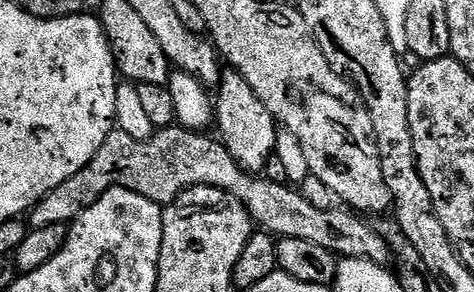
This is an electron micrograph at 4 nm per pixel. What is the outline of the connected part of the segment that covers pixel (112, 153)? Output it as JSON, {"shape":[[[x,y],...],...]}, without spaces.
{"shape":[[[174,124],[158,129],[147,140],[135,140],[135,136],[127,136],[127,132],[113,129],[107,140],[103,140],[103,148],[91,156],[91,164],[87,164],[87,168],[79,168],[71,180],[63,180],[59,188],[36,202],[27,215],[28,225],[34,230],[47,228],[50,224],[69,226],[83,212],[87,212],[87,208],[91,208],[91,204],[95,204],[103,192],[116,186],[139,192],[139,196],[147,196],[147,200],[156,202],[162,208],[192,186],[210,186],[235,196],[235,200],[244,204],[254,223],[264,233],[278,240],[307,240],[327,248],[327,252],[337,255],[338,259],[362,258],[383,267],[390,265],[389,243],[383,240],[377,229],[365,223],[368,221],[364,217],[348,208],[324,210],[311,199],[304,198],[297,191],[300,189],[292,185],[247,173],[239,168],[239,164],[235,164],[231,152],[227,152],[220,140],[208,138],[207,134]]]}

